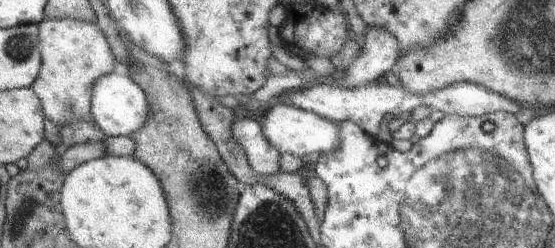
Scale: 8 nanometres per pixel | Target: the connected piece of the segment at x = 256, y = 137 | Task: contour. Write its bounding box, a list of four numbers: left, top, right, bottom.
[231,116,281,176]

